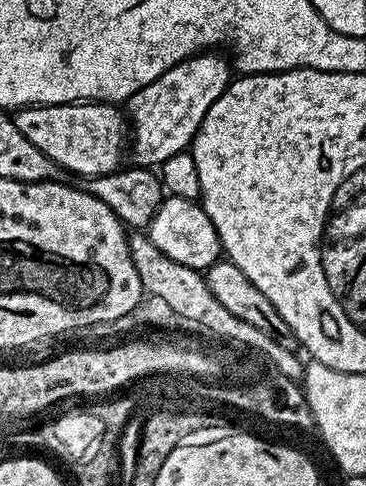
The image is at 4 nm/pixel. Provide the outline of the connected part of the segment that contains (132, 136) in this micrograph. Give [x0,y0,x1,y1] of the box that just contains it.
[125,51,233,167]

